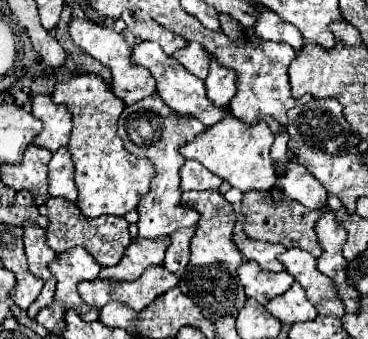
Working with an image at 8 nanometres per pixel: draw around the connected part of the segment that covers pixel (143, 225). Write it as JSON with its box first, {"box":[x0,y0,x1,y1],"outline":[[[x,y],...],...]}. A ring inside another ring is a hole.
{"box":[118,97,206,239],"outline":[[[148,97],[144,101],[138,101],[136,105],[130,105],[122,111],[118,119],[118,135],[124,143],[124,147],[132,153],[144,155],[154,165],[154,177],[148,195],[138,205],[138,239],[156,239],[162,235],[170,235],[180,227],[196,225],[200,215],[192,211],[190,207],[180,203],[180,165],[185,158],[180,154],[180,147],[196,133],[202,133],[206,127],[198,119],[192,116],[180,117],[174,109],[170,109],[166,103],[162,103],[160,97]]]}

